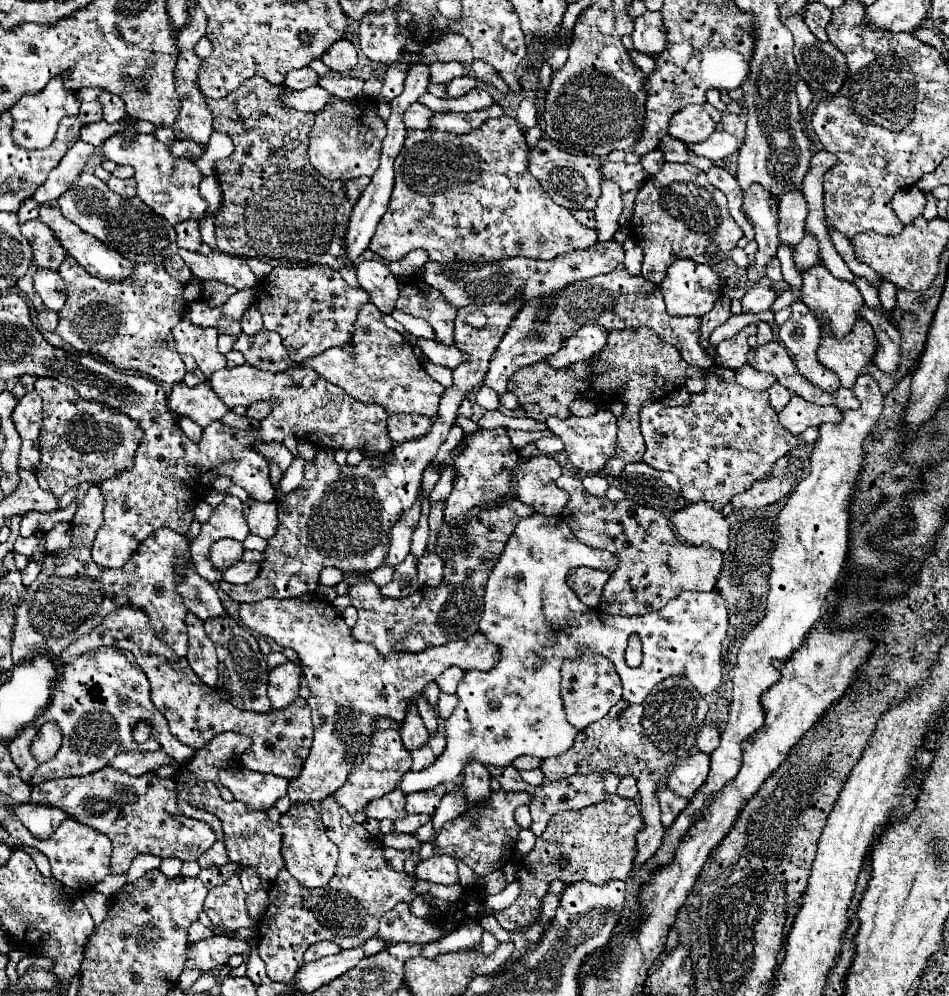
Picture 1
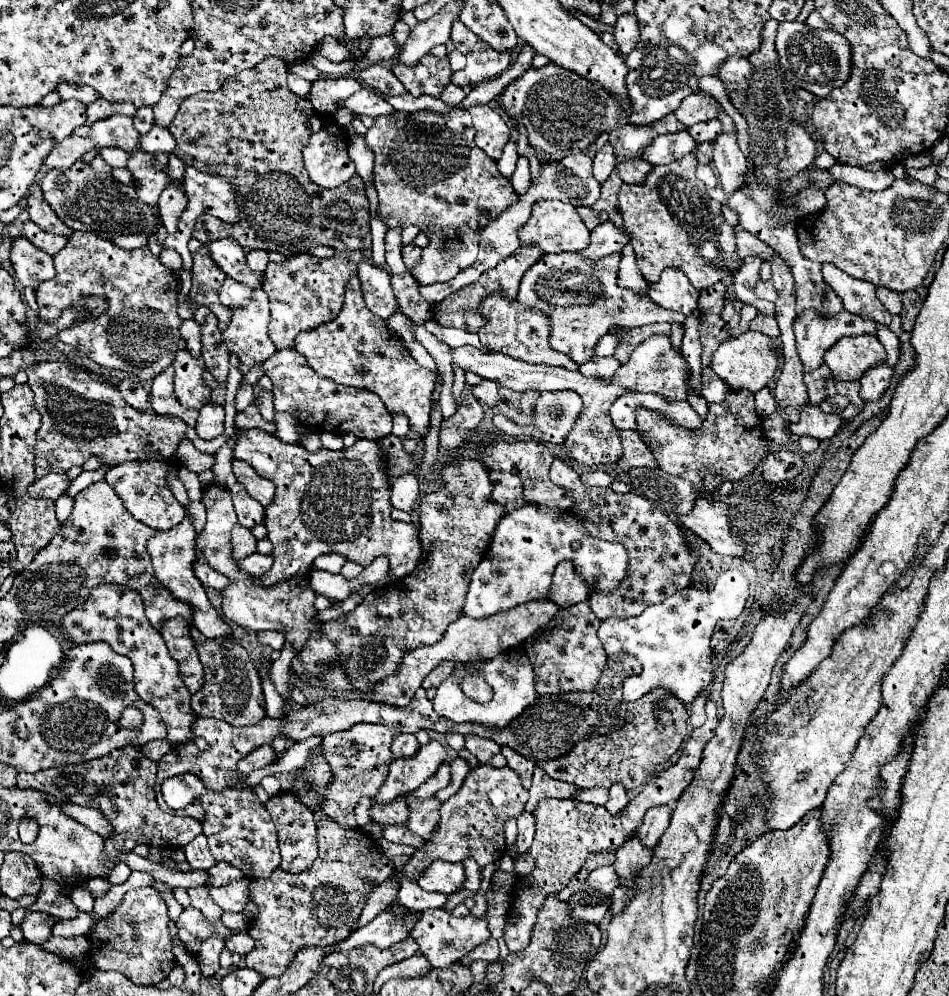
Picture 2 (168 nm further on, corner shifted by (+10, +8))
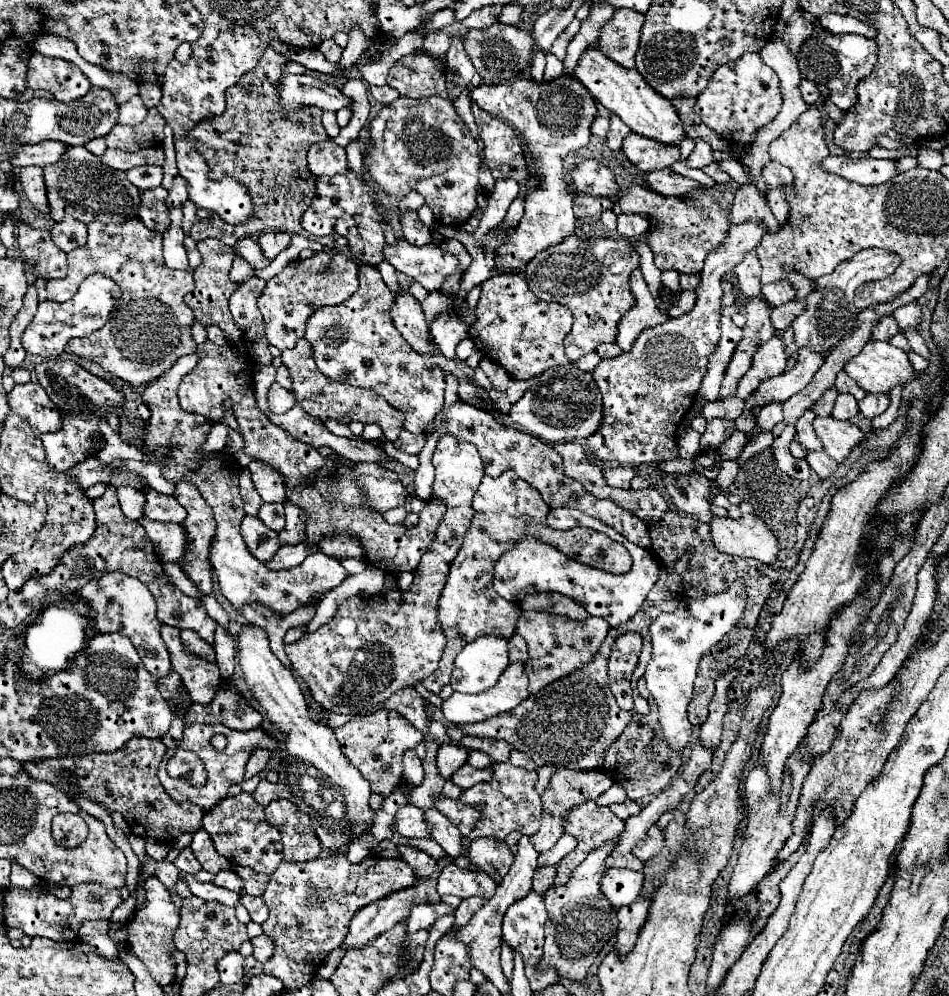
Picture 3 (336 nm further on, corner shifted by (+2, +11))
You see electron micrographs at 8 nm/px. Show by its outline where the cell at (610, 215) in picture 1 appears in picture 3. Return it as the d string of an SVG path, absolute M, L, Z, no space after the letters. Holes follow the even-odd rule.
M611 116L611 128L609 128L609 134L607 134L609 150L619 152L621 150L621 140L625 140L625 136L629 136L629 134L631 134L631 130L625 126L625 122L617 116Z

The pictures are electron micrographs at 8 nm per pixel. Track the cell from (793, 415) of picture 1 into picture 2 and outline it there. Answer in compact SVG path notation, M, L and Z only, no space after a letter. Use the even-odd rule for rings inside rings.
M809 405L809 407L801 407L799 423L795 423L789 429L799 437L809 435L819 441L827 441L841 429L841 425L843 425L841 415L827 415L819 407Z

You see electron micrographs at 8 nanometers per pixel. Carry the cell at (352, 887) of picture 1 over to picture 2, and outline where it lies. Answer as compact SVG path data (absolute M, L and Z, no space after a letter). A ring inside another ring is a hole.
M321 817L317 833L319 833L319 855L309 869L297 875L275 869L267 879L251 879L249 891L251 899L259 907L259 917L251 923L249 935L255 939L257 949L245 955L245 963L249 969L261 973L265 979L283 975L285 969L293 963L295 955L305 947L327 947L347 939L351 935L353 923L359 919L361 909L367 903L369 893L395 873L393 863L385 855L381 855L381 849L369 835L365 835L365 831L361 829L347 831L337 827L337 823L329 821L329 817Z

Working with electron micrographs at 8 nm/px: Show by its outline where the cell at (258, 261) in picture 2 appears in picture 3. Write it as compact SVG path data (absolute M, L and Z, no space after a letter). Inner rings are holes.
M265 232L259 236L259 246L265 254L265 258L273 260L281 250L285 250L289 246L289 240L291 236L289 234L281 234L281 232Z

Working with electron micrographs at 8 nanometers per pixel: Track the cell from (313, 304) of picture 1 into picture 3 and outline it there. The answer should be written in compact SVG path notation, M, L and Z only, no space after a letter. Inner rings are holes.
M317 252L309 260L287 264L275 278L267 282L259 298L259 310L265 318L267 342L279 350L293 348L305 336L307 318L323 306L337 306L357 290L357 262L339 252Z

